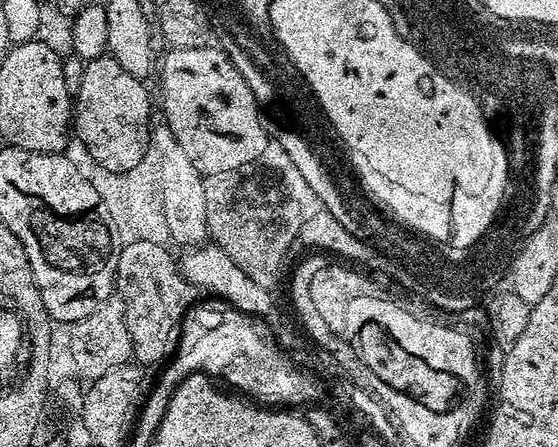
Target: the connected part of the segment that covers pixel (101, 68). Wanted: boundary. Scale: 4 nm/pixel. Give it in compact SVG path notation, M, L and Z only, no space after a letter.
M103 55L101 57L97 57L96 59L92 59L91 61L85 62L81 66L82 69L82 82L79 83L78 89L76 85L76 100L72 105L72 133L73 136L78 137L87 145L87 151L90 155L92 155L93 159L96 159L96 163L100 165L100 167L106 167L108 171L125 171L129 170L131 166L137 165L140 159L143 159L142 149L147 150L150 146L150 133L152 126L152 118L150 119L150 93L145 89L143 78L141 77L133 77L132 75L128 75L128 71L124 71L124 67L120 67L120 63L116 63L116 59L109 55Z

